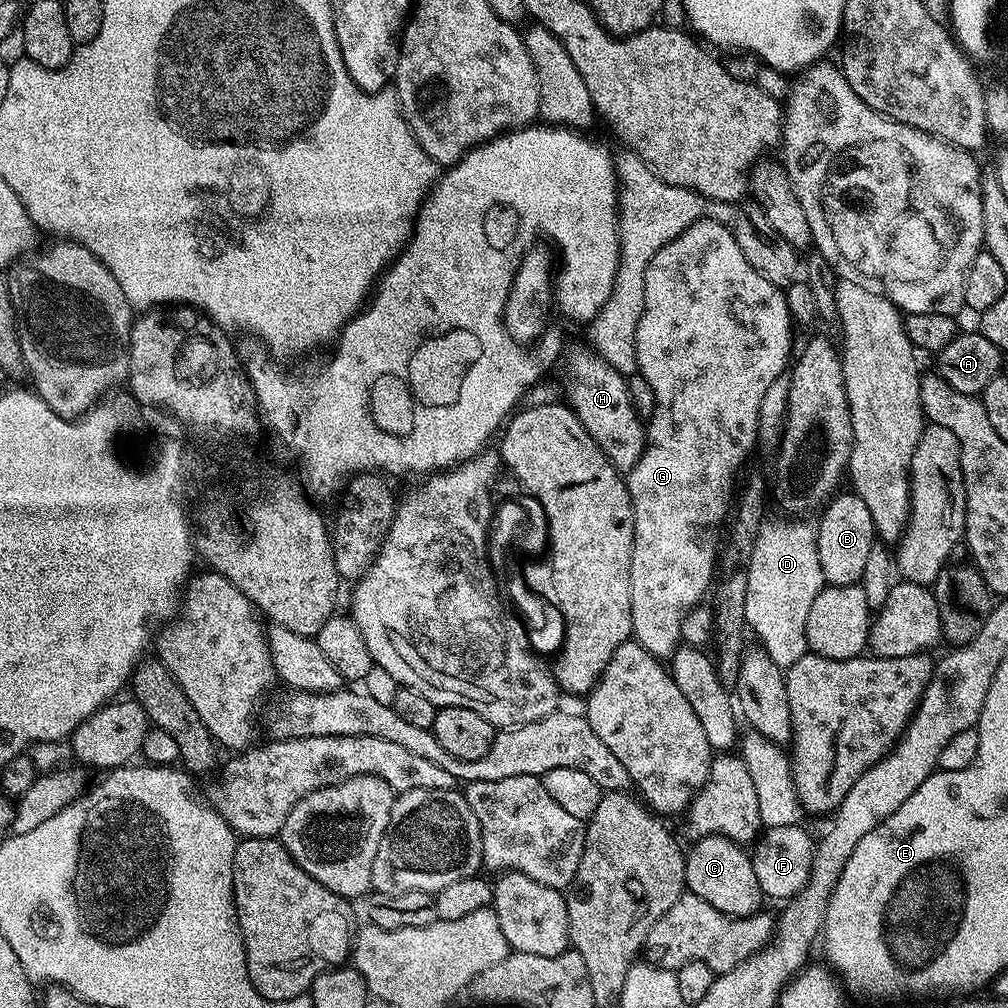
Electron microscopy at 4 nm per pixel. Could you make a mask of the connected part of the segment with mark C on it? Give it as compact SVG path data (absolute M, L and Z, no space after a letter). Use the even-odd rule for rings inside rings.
M701 836L693 844L684 861L684 883L691 895L710 902L714 910L722 910L727 916L752 916L761 911L762 893L752 857L741 845L725 836Z

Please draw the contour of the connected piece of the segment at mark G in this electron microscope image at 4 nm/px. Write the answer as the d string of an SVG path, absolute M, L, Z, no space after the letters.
M711 218L694 221L681 236L674 238L666 246L662 246L658 254L654 254L646 270L644 309L642 318L638 322L636 335L636 367L640 375L644 376L646 382L650 384L656 405L652 416L646 420L644 456L638 458L635 466L627 472L626 483L634 510L634 542L630 562L632 636L652 656L671 657L681 643L680 631L685 614L703 601L700 599L703 598L707 588L709 591L713 587L718 545L722 539L720 531L724 518L728 515L728 505L732 502L733 484L737 479L736 471L743 466L744 459L752 452L752 447L758 444L762 397L766 395L766 390L770 390L770 382L785 375L789 367L790 357L793 355L792 330L794 330L794 323L791 312L787 308L785 293L778 286L766 282L766 278L762 278L762 274L758 274L758 270L754 270L754 266L746 262L746 254L742 254L736 241L736 233L727 223Z

